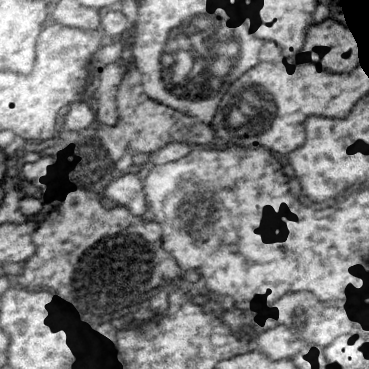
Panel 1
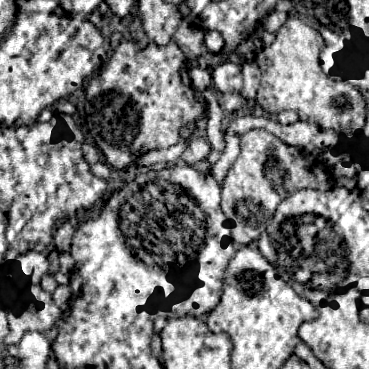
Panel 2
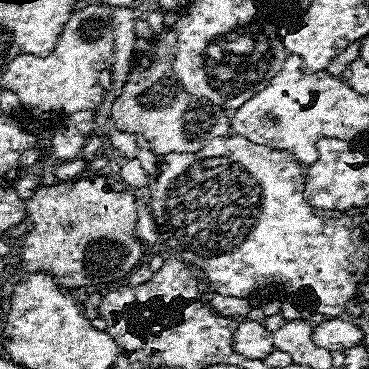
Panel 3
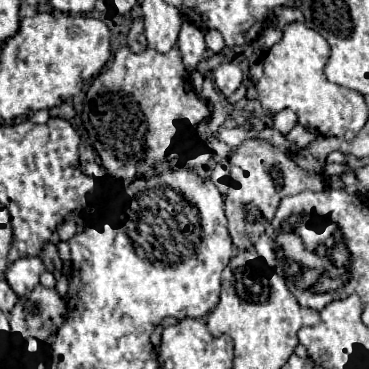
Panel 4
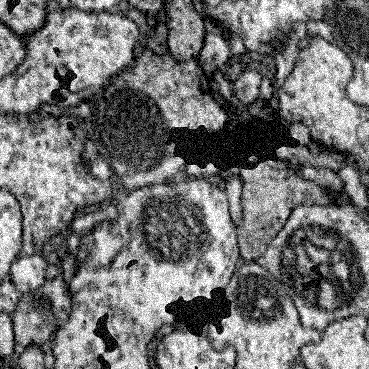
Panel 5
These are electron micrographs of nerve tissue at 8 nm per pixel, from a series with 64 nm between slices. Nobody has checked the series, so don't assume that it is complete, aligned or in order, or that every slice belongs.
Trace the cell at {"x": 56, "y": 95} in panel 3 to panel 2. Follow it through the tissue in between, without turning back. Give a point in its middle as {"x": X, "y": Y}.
{"x": 291, "y": 79}

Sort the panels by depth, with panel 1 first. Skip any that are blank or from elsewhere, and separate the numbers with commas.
1, 5, 4, 2, 3

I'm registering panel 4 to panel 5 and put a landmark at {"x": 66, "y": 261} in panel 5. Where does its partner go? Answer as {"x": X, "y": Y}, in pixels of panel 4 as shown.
{"x": 60, "y": 265}

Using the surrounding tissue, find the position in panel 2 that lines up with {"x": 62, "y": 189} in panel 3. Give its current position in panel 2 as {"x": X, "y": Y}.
{"x": 181, "y": 73}

